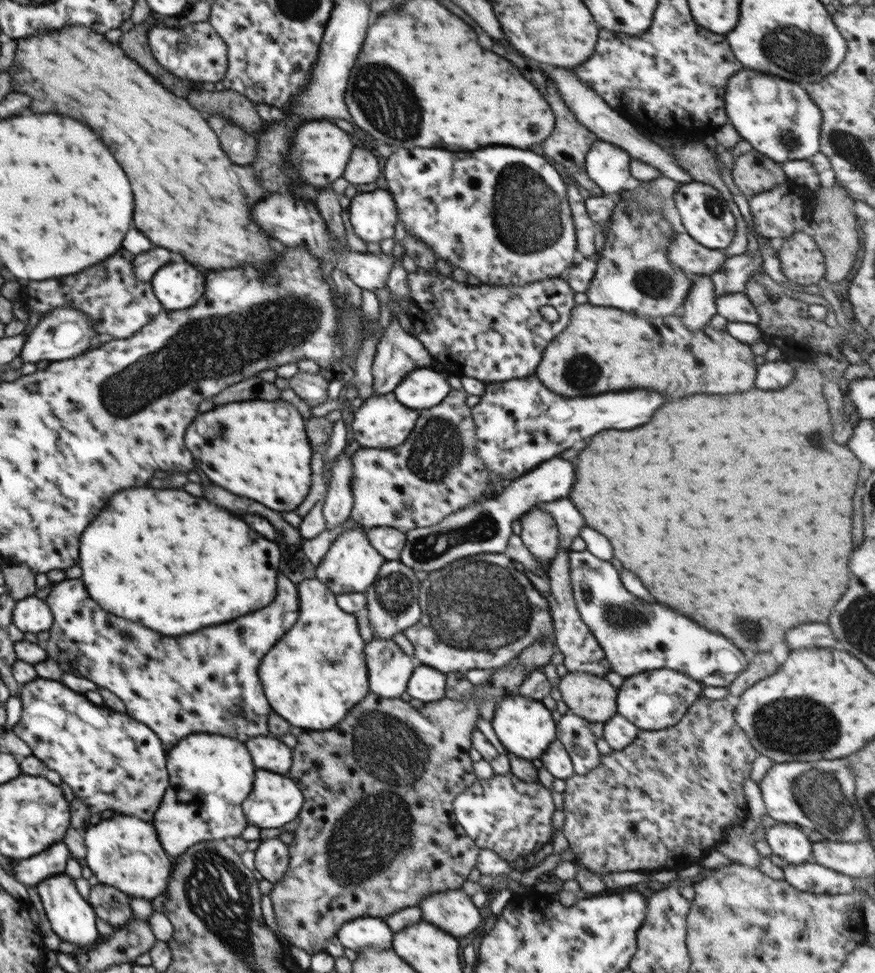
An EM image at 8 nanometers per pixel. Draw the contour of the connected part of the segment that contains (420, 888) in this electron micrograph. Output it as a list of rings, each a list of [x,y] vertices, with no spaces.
[[[515,659],[506,666],[494,668],[491,679],[485,684],[474,684],[474,692],[470,699],[467,699],[466,696],[465,701],[460,701],[445,696],[442,700],[425,703],[423,707],[417,709],[400,698],[384,698],[370,692],[350,709],[344,720],[336,727],[322,731],[302,731],[297,736],[297,743],[292,751],[292,766],[286,776],[290,777],[299,786],[305,801],[302,810],[299,812],[299,825],[294,830],[294,838],[288,844],[290,853],[288,868],[284,876],[278,882],[273,883],[273,889],[269,894],[274,907],[276,926],[278,926],[278,932],[282,934],[285,944],[292,938],[292,940],[298,940],[298,942],[290,943],[291,946],[300,948],[302,942],[304,942],[304,951],[306,953],[310,952],[311,956],[315,953],[322,953],[326,950],[328,941],[336,937],[340,927],[350,920],[364,916],[384,919],[403,908],[418,907],[421,899],[425,896],[437,892],[446,892],[447,890],[461,889],[464,882],[468,882],[468,874],[472,872],[472,868],[475,868],[481,849],[465,833],[464,828],[457,821],[453,811],[453,801],[478,779],[477,766],[468,753],[470,748],[473,747],[471,739],[473,730],[477,728],[478,718],[481,718],[478,712],[479,705],[476,703],[475,697],[495,696],[500,700],[510,695],[510,692],[514,694],[528,673],[530,672],[519,667]]]

